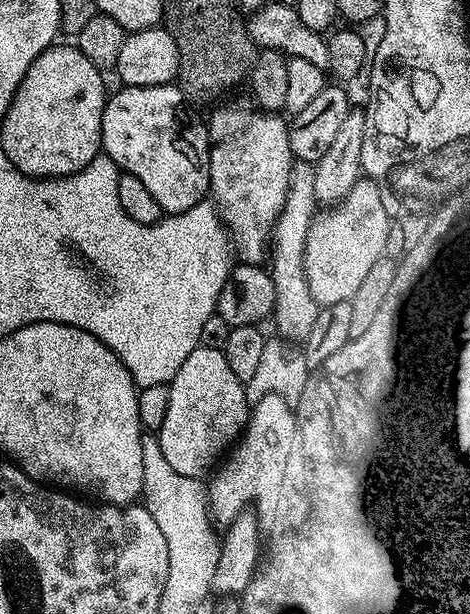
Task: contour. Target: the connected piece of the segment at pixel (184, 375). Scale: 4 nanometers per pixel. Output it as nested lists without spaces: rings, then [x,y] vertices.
[[[197,347],[186,355],[186,363],[178,367],[168,385],[169,407],[158,430],[162,455],[178,475],[203,478],[243,434],[250,416],[244,387],[245,382],[230,371],[223,349]]]

